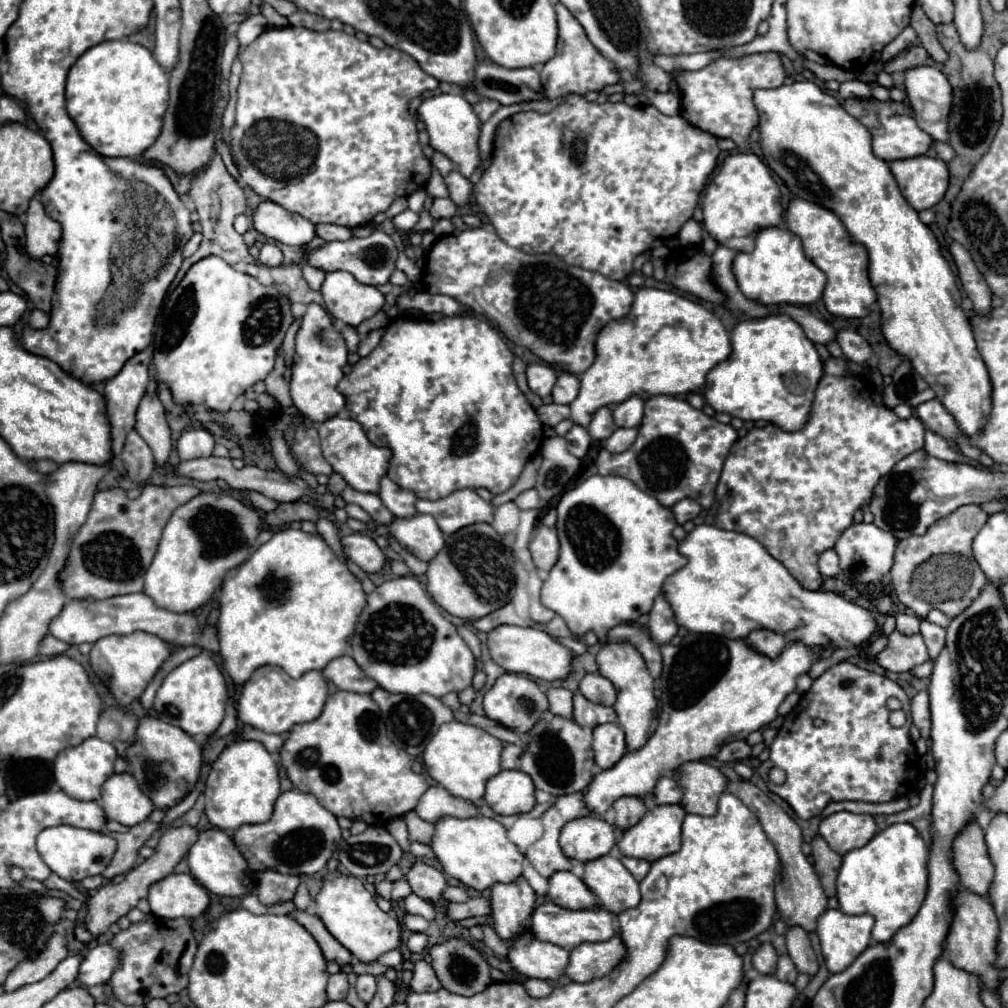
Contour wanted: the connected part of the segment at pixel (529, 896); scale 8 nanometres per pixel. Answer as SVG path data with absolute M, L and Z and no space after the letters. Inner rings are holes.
M518 876L508 884L496 882L490 890L494 930L498 932L498 936L510 940L522 934L536 904L536 892L528 884L528 880L524 876Z

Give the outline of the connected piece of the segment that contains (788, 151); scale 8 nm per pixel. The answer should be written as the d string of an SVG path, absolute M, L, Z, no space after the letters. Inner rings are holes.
M810 80L782 84L780 88L760 88L754 92L754 106L758 110L760 148L766 152L766 164L784 180L788 190L808 202L820 204L834 212L854 244L864 244L870 260L870 280L878 294L882 310L882 332L888 344L912 360L916 372L920 372L932 388L936 388L938 400L952 412L964 434L978 434L988 422L992 384L988 370L976 350L974 334L968 322L968 314L960 308L962 296L956 286L954 274L948 262L940 254L940 246L932 230L920 222L918 212L908 206L896 180L892 178L890 166L872 154L872 138L868 130L856 122L840 102Z

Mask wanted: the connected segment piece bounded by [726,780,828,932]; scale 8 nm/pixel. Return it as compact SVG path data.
M732 780L732 782L728 782L726 790L730 794L734 794L736 798L740 798L756 814L756 818L760 820L768 840L774 844L774 848L778 852L778 858L780 858L780 864L782 864L782 872L776 878L776 904L778 904L778 910L786 918L788 926L798 924L798 926L804 926L804 930L812 932L816 928L818 918L826 910L828 898L822 890L822 884L820 884L812 864L802 854L802 830L800 830L800 826L768 794L764 794L760 788L756 788L748 780Z

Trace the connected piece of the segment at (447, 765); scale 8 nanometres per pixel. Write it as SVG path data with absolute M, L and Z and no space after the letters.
M452 720L438 728L438 732L430 738L422 752L422 764L430 778L434 778L438 784L442 784L450 794L456 794L458 798L464 798L468 802L476 802L484 796L484 782L488 778L496 776L500 768L500 752L502 742L488 732Z

